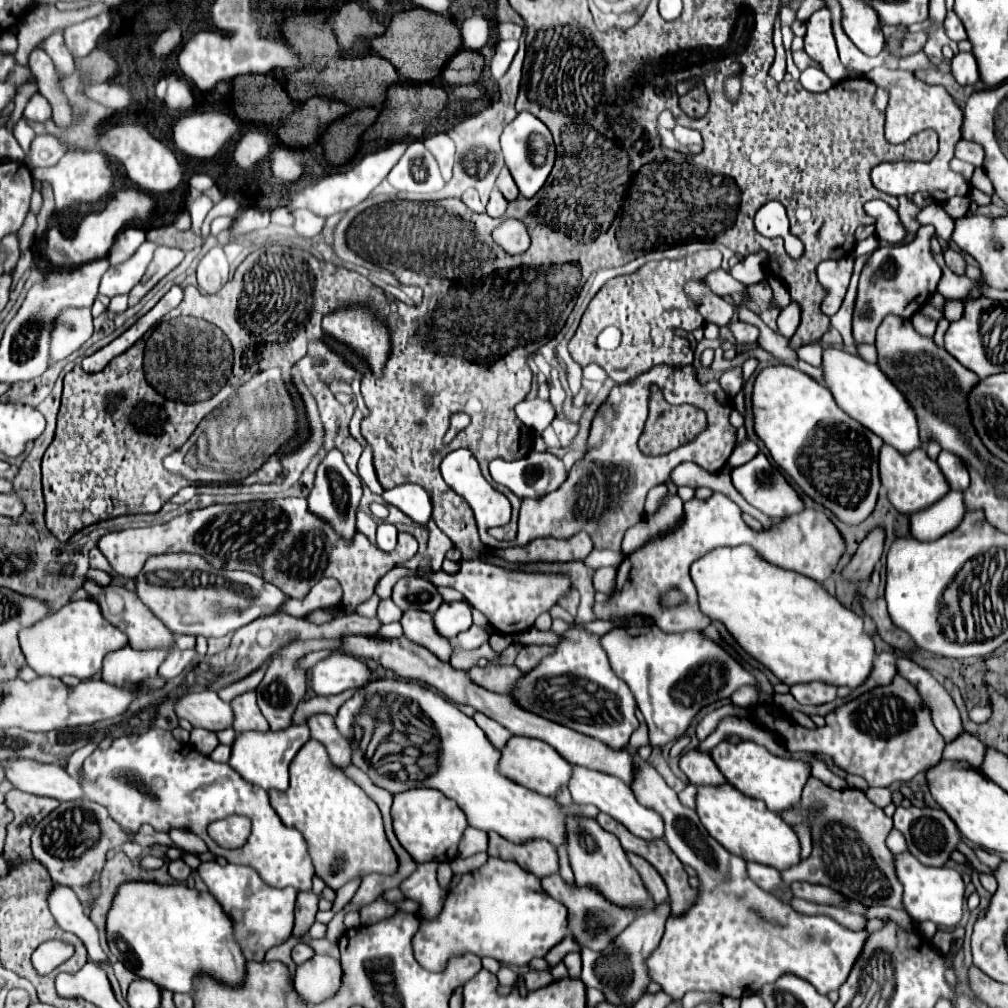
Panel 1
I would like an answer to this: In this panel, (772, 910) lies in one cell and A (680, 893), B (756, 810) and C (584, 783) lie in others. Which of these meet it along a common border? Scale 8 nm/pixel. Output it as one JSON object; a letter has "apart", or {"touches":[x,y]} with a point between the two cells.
{"A":{"touches":[674,852]},"B":{"touches":[715,839]},"C":{"touches":[649,808]}}

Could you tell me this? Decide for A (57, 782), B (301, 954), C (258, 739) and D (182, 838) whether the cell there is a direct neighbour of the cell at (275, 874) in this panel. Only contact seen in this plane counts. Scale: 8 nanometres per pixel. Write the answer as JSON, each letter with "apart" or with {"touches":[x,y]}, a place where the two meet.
{"A":{"touches":[81,788]},"B":"apart","C":{"touches":[245,779]},"D":{"touches":[192,833]}}

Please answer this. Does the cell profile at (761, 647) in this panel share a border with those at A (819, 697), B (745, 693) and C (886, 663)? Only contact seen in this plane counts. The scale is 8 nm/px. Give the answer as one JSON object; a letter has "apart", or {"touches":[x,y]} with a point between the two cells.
{"A":{"touches":[815,680]},"B":"apart","C":{"touches":[872,667]}}

